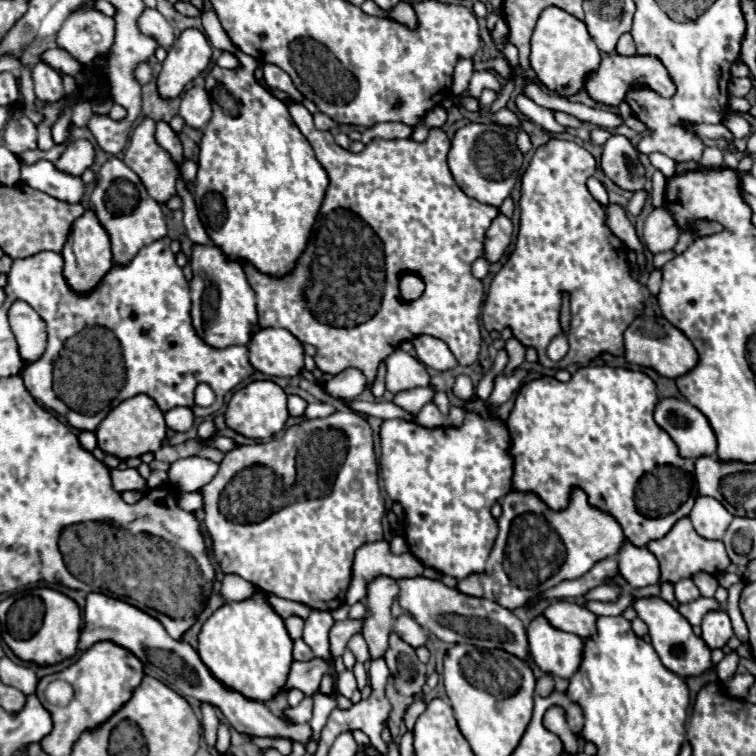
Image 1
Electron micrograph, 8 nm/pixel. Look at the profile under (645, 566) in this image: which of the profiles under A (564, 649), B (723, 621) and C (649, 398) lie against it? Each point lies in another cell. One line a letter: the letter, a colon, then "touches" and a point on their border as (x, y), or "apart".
A: apart
B: apart
C: touches (633, 543)

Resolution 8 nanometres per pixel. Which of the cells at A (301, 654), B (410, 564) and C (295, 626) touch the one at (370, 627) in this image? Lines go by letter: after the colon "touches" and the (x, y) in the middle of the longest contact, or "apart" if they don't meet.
A: apart
B: touches (374, 578)
C: apart

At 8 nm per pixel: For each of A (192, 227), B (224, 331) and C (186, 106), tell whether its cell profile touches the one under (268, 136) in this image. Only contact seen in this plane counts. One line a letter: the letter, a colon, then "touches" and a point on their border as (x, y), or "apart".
A: touches (200, 218)
B: touches (224, 252)
C: touches (211, 115)

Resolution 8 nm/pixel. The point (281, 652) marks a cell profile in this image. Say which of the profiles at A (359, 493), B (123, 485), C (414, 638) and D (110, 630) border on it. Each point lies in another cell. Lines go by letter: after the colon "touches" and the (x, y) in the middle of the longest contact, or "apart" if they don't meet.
A: touches (262, 589)
B: apart
C: apart
D: touches (223, 682)

